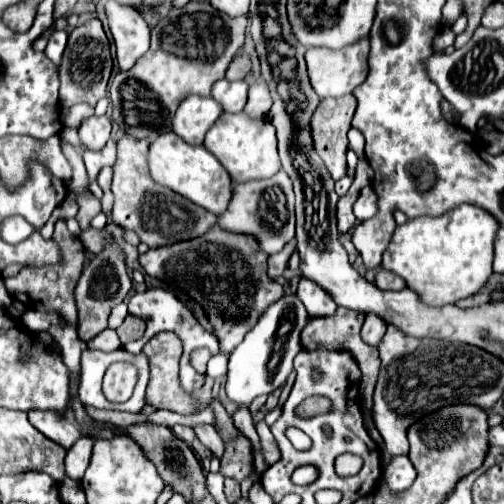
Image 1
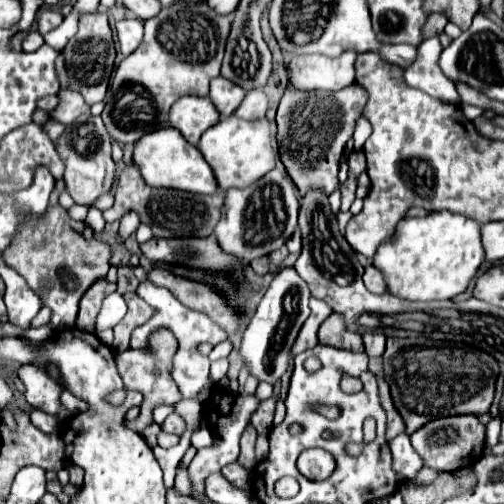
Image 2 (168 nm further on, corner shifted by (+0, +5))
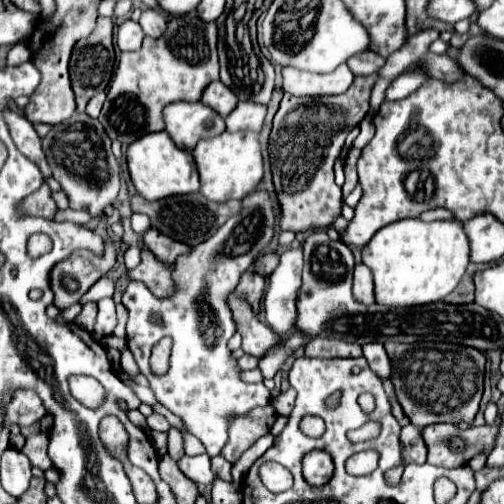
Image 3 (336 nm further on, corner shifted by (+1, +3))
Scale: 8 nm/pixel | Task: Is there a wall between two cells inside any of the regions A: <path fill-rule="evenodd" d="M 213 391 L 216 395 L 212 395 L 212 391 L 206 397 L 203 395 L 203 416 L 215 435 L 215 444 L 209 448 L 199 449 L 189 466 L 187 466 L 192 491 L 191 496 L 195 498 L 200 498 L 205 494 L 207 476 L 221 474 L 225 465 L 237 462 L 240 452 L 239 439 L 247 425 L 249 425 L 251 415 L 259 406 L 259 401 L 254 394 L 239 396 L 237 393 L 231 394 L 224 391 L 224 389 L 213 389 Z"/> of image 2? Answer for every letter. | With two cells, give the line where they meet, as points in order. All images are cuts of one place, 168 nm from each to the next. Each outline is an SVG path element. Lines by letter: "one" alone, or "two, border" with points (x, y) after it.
A: one

